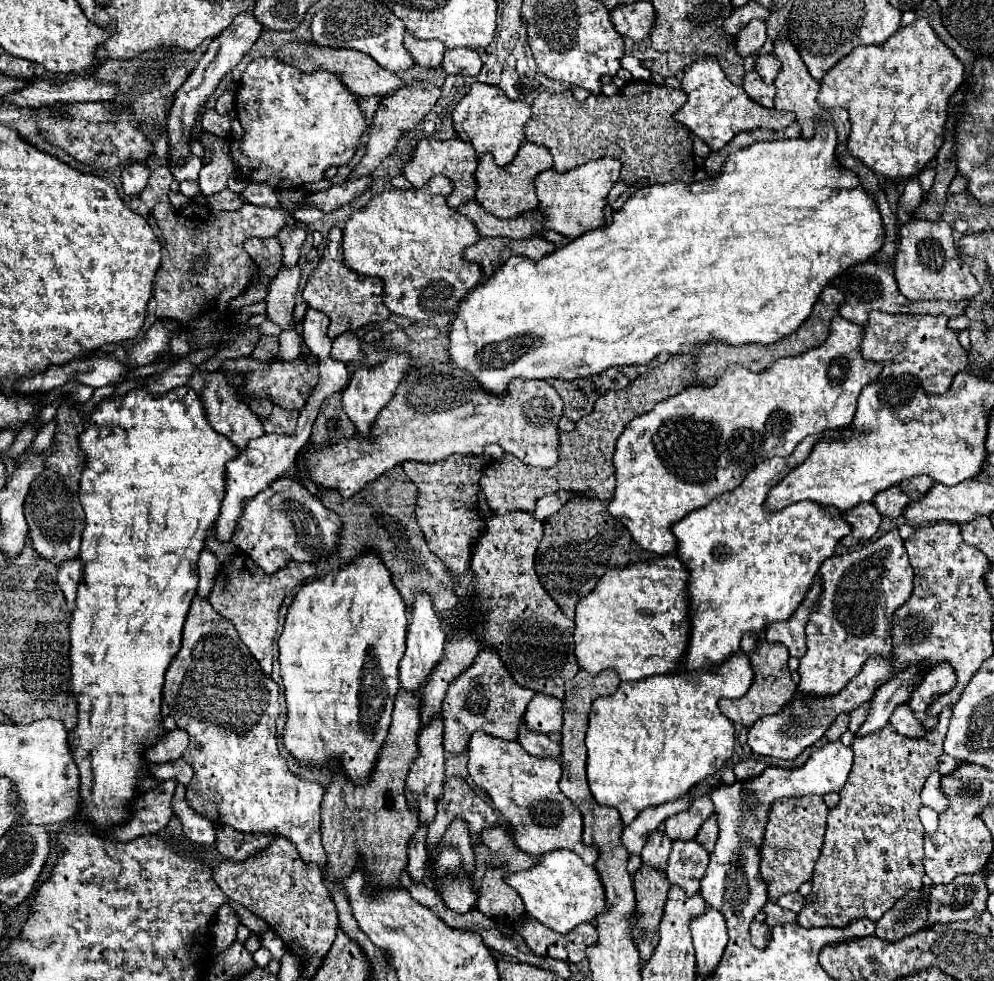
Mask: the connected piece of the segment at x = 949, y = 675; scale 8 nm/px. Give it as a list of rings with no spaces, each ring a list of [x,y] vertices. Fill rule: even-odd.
[[[938,665],[926,675],[926,679],[922,679],[922,683],[918,687],[918,699],[916,699],[916,695],[912,695],[908,705],[912,707],[912,711],[926,711],[928,705],[932,703],[932,695],[948,693],[954,685],[956,685],[956,677],[954,677],[952,667]]]

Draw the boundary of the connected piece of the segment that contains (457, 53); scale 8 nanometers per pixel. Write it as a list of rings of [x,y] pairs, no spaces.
[[[446,49],[442,67],[450,75],[478,75],[482,61],[474,49]]]

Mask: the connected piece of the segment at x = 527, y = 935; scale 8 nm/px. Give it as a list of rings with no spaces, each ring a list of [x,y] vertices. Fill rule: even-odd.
[[[528,915],[518,917],[516,931],[522,935],[526,945],[540,957],[562,959],[566,963],[580,963],[586,957],[586,947],[596,943],[596,929],[592,923],[582,923],[570,933],[554,933],[542,923],[534,921]]]

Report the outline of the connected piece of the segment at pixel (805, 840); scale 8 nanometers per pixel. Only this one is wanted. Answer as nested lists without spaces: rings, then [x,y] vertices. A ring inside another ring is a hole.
[[[806,795],[800,799],[780,799],[770,809],[760,863],[760,873],[764,883],[768,885],[770,901],[776,901],[786,893],[796,893],[804,881],[810,881],[814,865],[822,851],[826,817],[828,807],[820,795]]]

